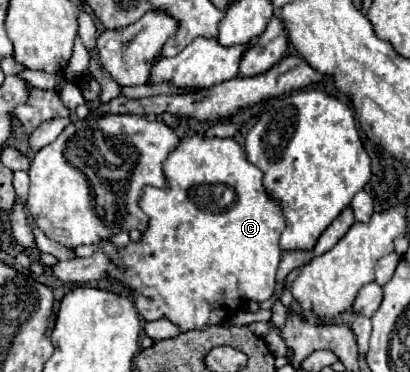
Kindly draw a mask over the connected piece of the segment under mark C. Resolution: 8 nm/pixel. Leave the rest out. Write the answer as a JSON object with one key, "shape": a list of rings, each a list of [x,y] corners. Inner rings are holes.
{"shape":[[[186,134],[180,138],[178,146],[168,154],[168,158],[164,160],[162,164],[162,172],[164,172],[164,178],[166,178],[166,186],[164,188],[152,188],[152,186],[146,186],[144,192],[142,192],[142,198],[140,198],[140,208],[144,210],[144,214],[148,214],[148,226],[146,230],[142,232],[140,240],[138,242],[128,242],[128,246],[124,248],[118,248],[118,262],[114,262],[108,254],[104,252],[94,252],[90,258],[72,258],[72,260],[58,260],[54,266],[44,266],[42,262],[32,262],[29,266],[29,271],[32,276],[38,277],[46,270],[50,270],[52,276],[60,278],[62,282],[76,282],[76,284],[84,284],[84,282],[94,282],[94,280],[100,280],[104,276],[110,276],[114,278],[116,282],[124,284],[130,288],[132,292],[132,298],[134,298],[134,306],[138,310],[138,314],[146,320],[146,322],[152,322],[152,320],[170,320],[172,324],[176,324],[182,332],[188,332],[188,330],[202,330],[206,326],[218,326],[222,324],[224,320],[232,318],[238,310],[242,310],[250,300],[254,302],[264,302],[272,296],[274,288],[276,288],[276,268],[278,268],[278,262],[280,262],[280,234],[284,232],[284,218],[282,218],[282,212],[280,212],[280,206],[276,200],[270,200],[270,196],[264,192],[262,188],[262,172],[250,164],[246,160],[246,154],[244,150],[232,140],[232,138],[204,138],[200,134]]]}

